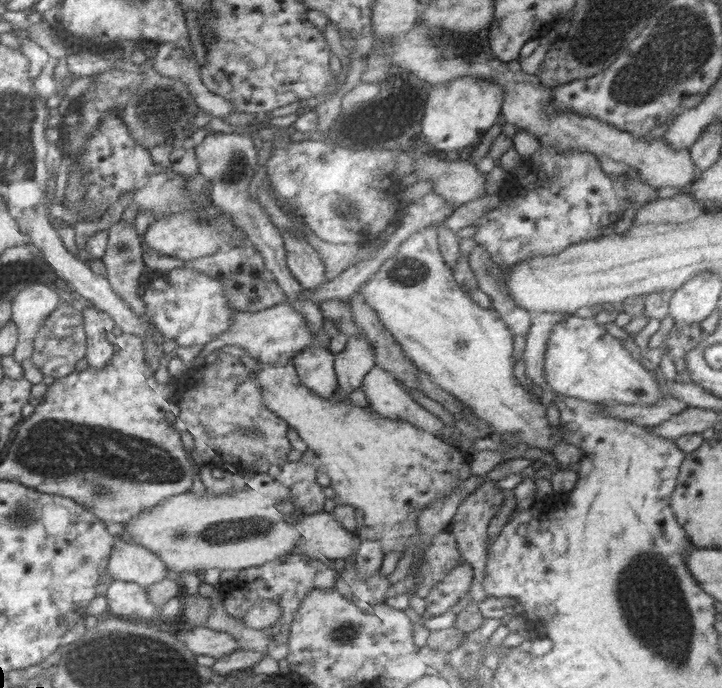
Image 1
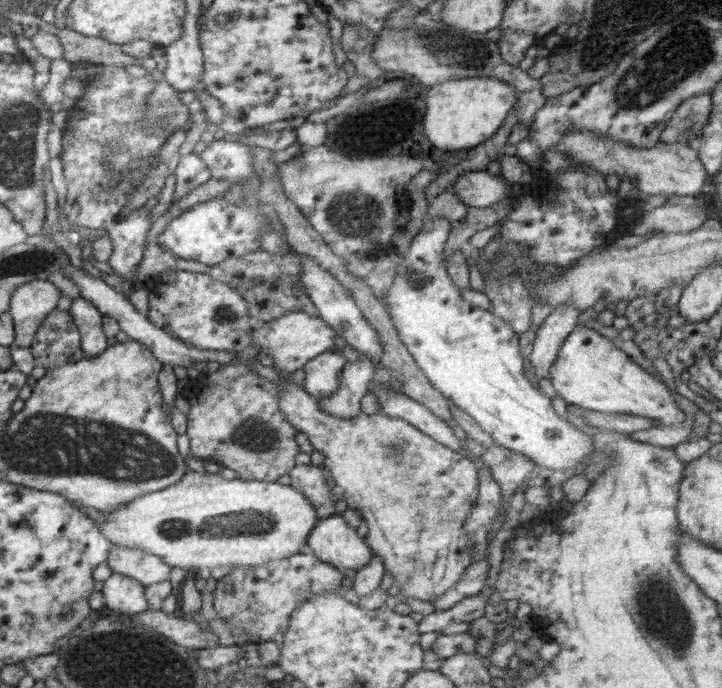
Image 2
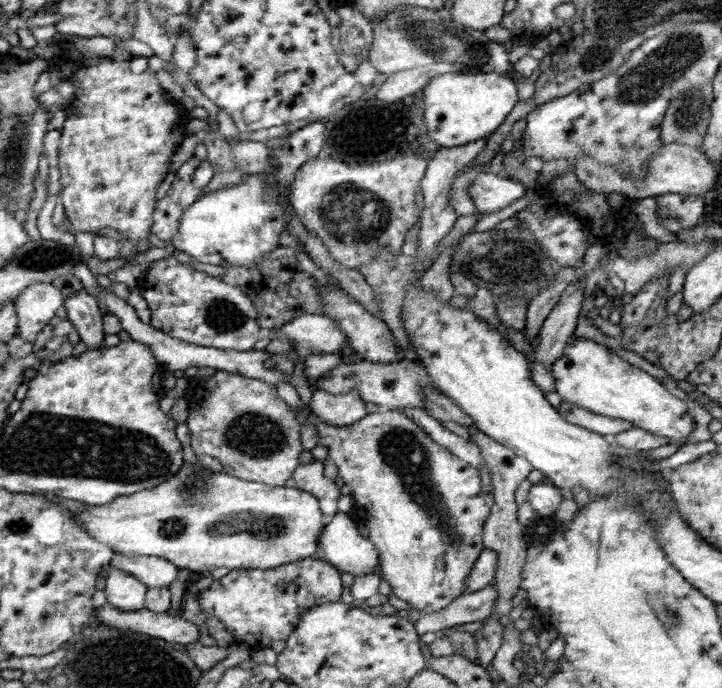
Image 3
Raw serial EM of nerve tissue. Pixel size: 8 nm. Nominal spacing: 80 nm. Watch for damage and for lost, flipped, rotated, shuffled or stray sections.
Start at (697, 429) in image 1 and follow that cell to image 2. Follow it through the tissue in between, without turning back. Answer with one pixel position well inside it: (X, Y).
(659, 437)

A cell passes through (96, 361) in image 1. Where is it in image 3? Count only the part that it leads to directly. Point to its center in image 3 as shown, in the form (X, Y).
(82, 310)

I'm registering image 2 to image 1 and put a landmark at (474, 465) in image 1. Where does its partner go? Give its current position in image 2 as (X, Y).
(479, 470)

